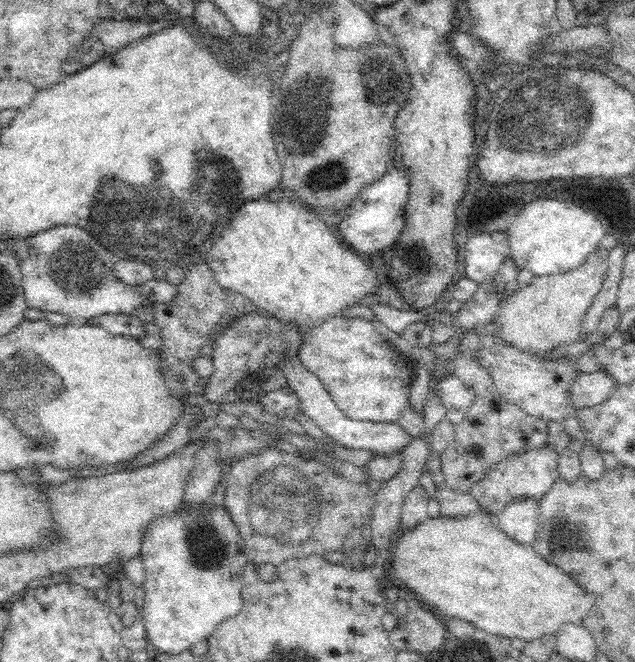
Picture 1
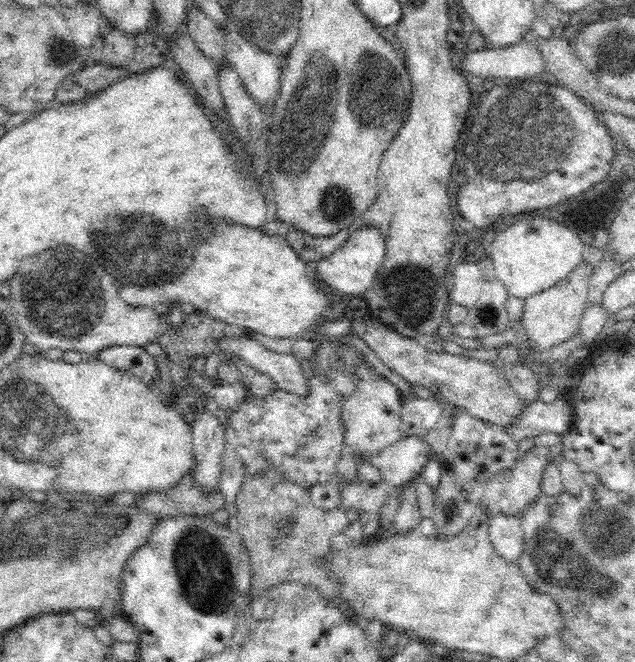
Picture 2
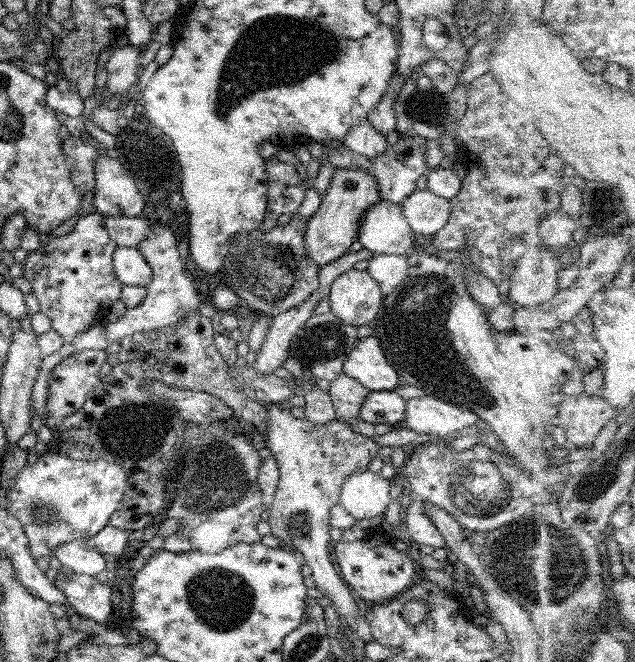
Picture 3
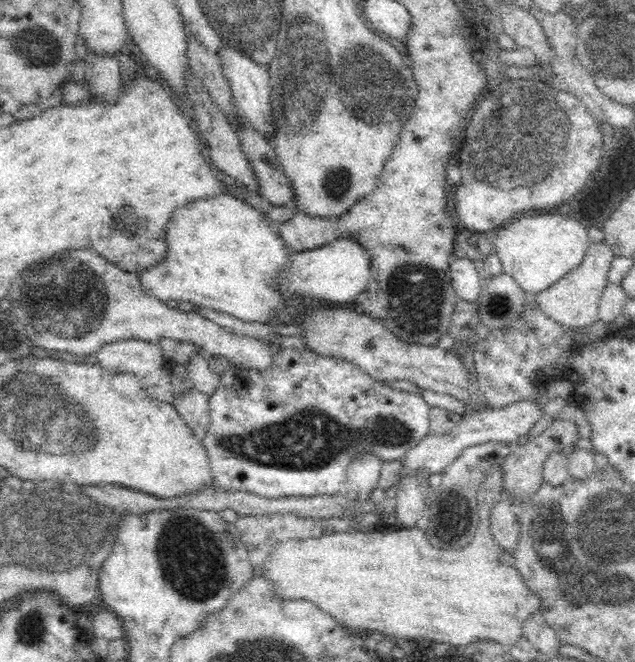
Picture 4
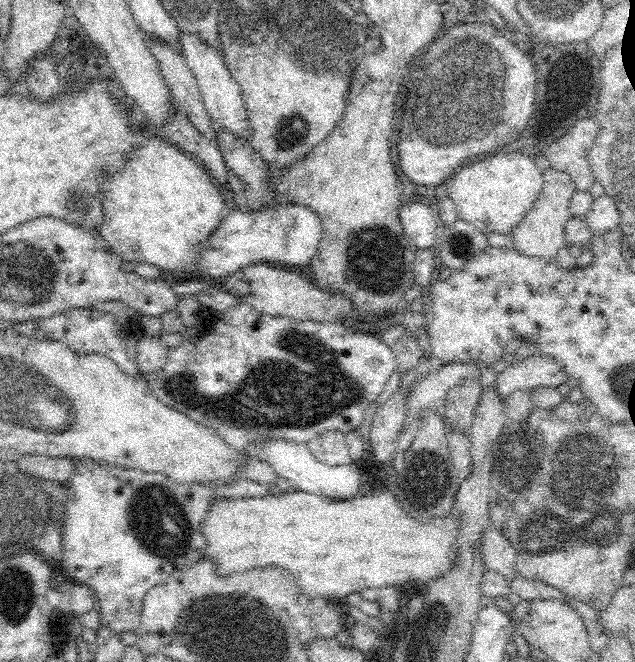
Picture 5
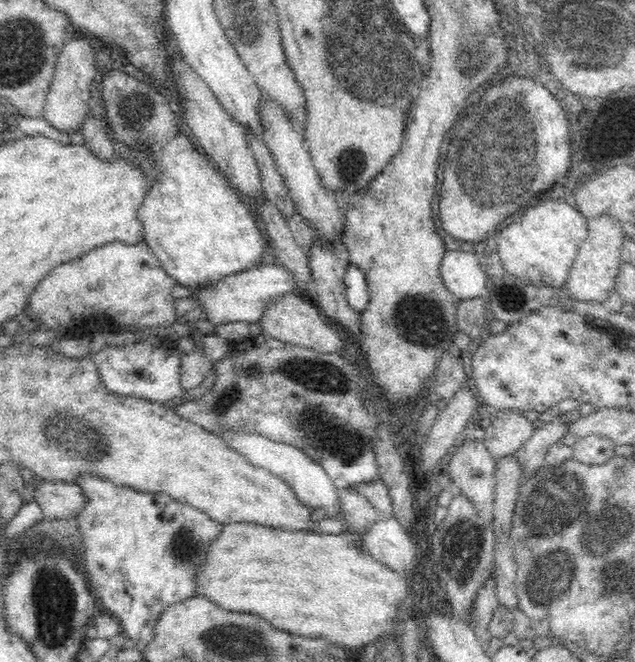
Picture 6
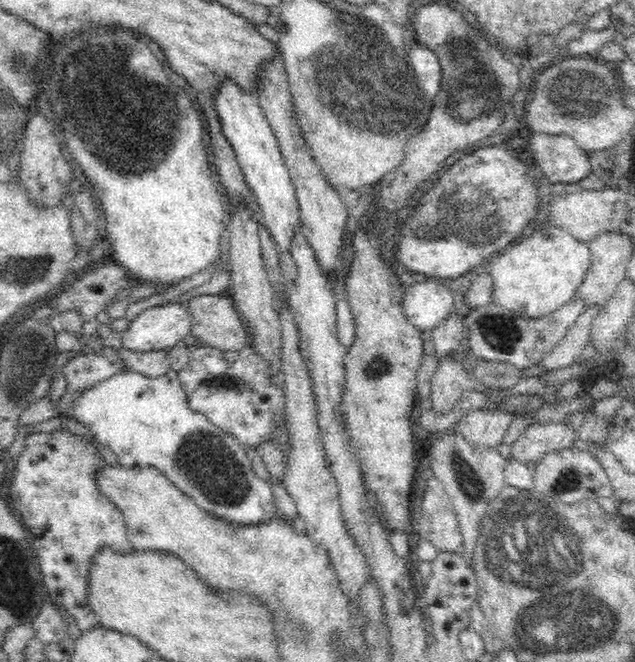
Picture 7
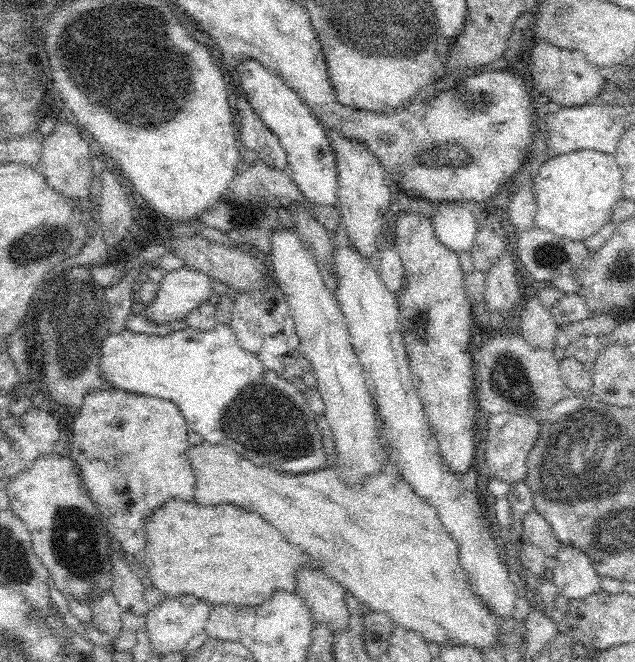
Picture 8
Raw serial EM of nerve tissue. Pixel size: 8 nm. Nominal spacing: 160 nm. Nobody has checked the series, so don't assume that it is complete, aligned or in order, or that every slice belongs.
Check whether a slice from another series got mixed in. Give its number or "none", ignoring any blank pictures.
3

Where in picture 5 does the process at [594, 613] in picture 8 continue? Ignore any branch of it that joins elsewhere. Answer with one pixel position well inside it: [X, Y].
[550, 626]

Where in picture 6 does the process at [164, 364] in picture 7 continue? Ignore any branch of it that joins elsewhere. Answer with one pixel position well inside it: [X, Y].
[196, 364]

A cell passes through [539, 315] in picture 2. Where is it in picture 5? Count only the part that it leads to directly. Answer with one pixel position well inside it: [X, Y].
[541, 233]

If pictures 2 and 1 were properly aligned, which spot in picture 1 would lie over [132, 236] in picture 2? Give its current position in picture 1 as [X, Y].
[143, 203]

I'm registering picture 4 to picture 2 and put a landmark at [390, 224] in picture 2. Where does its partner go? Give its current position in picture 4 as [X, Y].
[389, 221]

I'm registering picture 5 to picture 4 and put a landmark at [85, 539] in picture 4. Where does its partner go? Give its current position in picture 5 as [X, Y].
[57, 515]

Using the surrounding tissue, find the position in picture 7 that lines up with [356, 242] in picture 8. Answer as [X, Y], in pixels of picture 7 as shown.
[319, 300]

